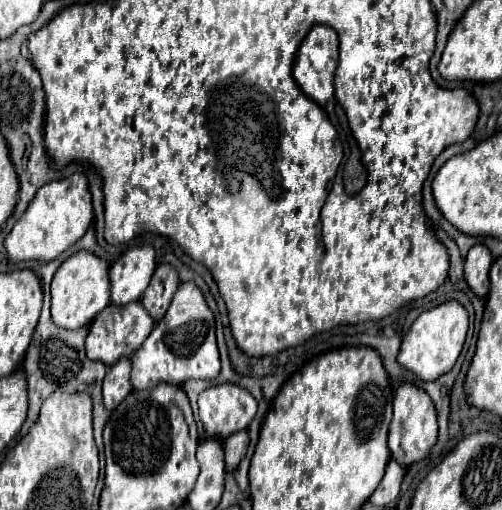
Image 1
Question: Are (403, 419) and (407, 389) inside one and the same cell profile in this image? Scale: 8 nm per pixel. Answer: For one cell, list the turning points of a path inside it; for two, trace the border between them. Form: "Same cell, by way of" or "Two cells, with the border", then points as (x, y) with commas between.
Same cell, by way of (404, 408)

